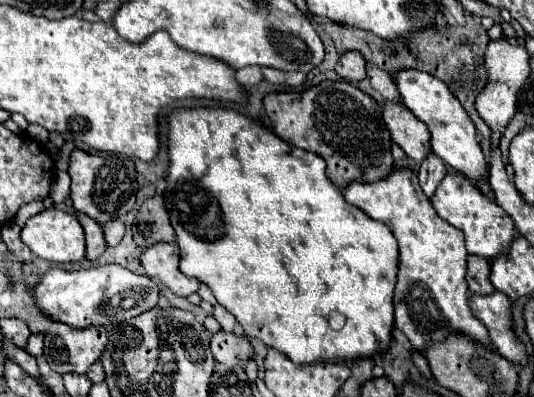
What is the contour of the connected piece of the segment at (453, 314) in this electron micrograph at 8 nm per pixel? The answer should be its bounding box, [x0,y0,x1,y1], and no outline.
[343,170,489,350]

